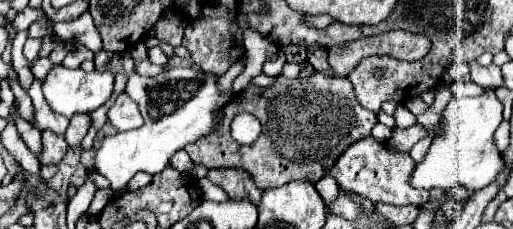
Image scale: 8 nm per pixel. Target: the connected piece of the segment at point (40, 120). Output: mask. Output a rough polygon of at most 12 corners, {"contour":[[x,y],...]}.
{"contour":[[42,81],[29,88],[33,127],[63,135],[69,119],[53,112],[42,94]]}

